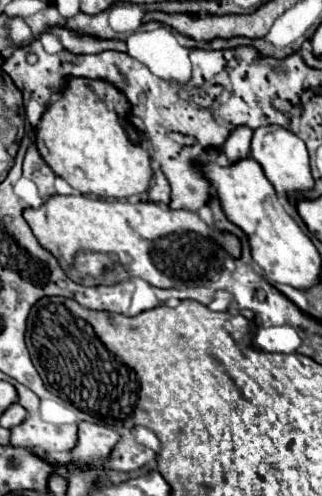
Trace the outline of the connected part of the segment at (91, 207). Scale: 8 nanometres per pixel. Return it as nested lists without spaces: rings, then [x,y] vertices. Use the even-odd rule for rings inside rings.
[[[51,195],[41,207],[29,207],[23,211],[25,221],[29,223],[33,235],[45,247],[53,257],[59,261],[61,269],[67,273],[69,279],[79,281],[79,273],[73,267],[73,255],[77,251],[89,249],[89,251],[103,251],[107,255],[113,255],[123,269],[129,273],[129,277],[141,277],[153,287],[195,287],[211,279],[215,273],[215,263],[217,259],[217,249],[227,251],[231,257],[241,255],[241,245],[239,239],[229,235],[229,233],[217,233],[213,227],[209,227],[205,221],[199,219],[197,213],[191,211],[175,211],[169,207],[159,207],[155,203],[143,203],[143,201],[105,201],[105,199],[95,199],[87,195]]]

